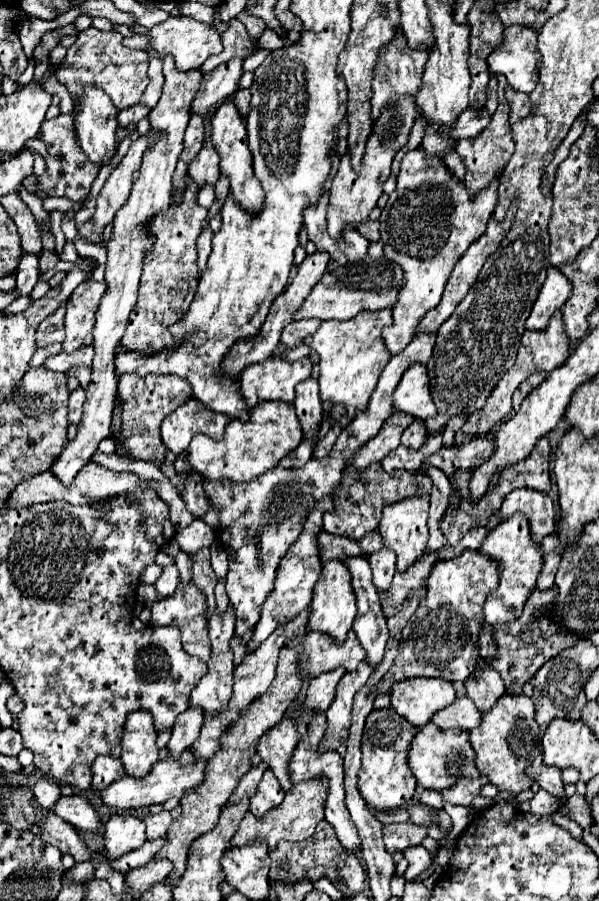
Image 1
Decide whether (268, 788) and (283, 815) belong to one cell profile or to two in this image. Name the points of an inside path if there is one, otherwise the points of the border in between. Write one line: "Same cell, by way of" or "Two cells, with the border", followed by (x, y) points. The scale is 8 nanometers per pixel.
Two cells, with the border (249, 811), (254, 816), (261, 818), (266, 815), (266, 812), (282, 804), (285, 793)

